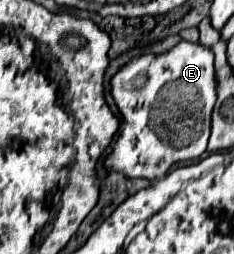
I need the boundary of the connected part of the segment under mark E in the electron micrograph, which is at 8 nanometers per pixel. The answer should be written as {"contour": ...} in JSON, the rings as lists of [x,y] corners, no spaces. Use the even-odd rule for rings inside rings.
{"contour":[[[180,40],[174,48],[162,54],[142,54],[122,66],[112,76],[110,84],[116,106],[124,118],[124,128],[120,130],[112,152],[104,160],[104,168],[108,172],[158,182],[178,162],[196,160],[206,152],[210,136],[210,114],[216,104],[218,90],[214,52],[210,46]],[[140,72],[148,74],[148,84],[142,90],[132,90],[130,82]]]}

